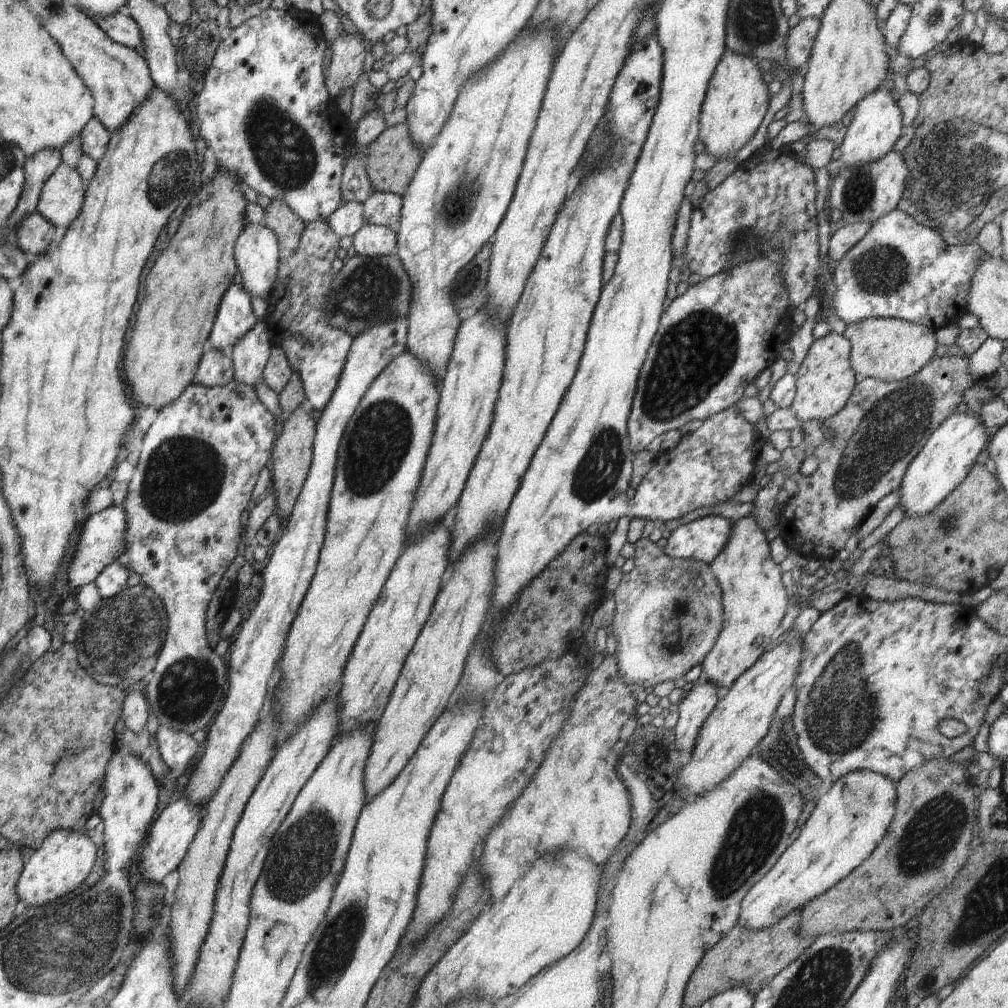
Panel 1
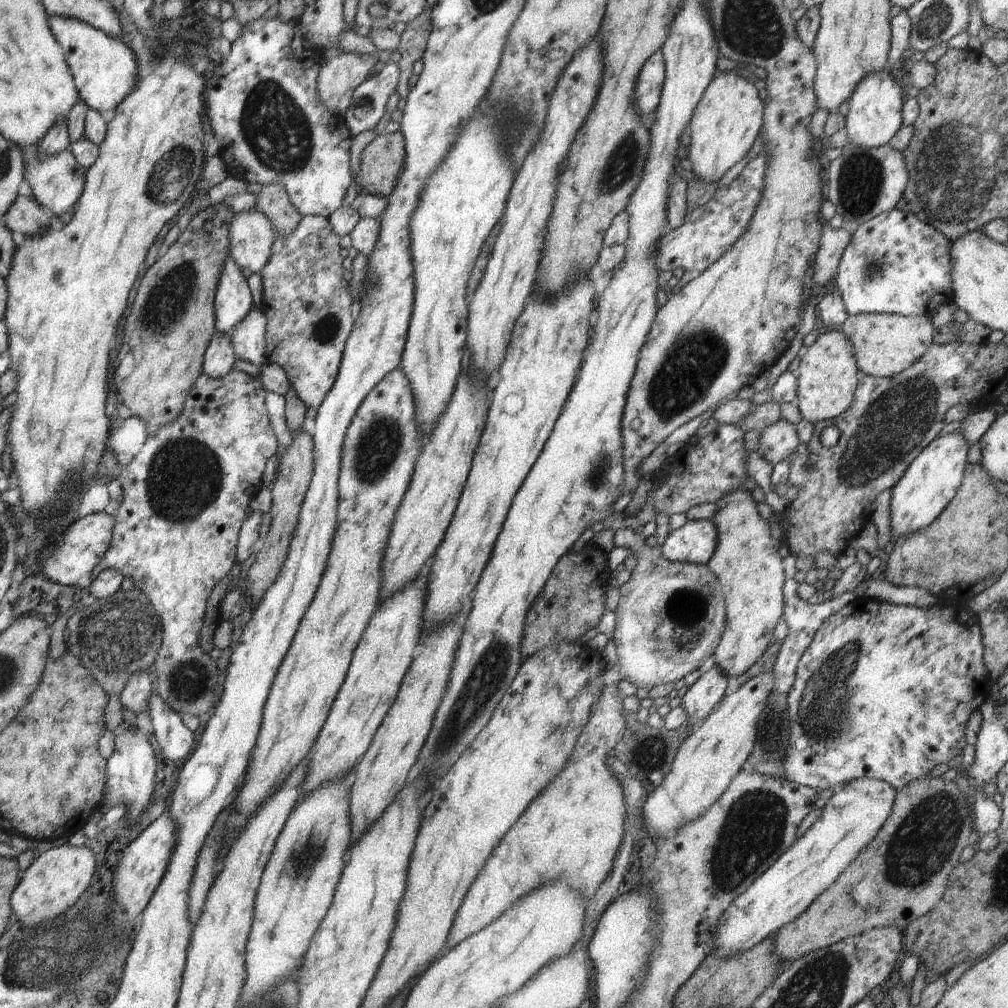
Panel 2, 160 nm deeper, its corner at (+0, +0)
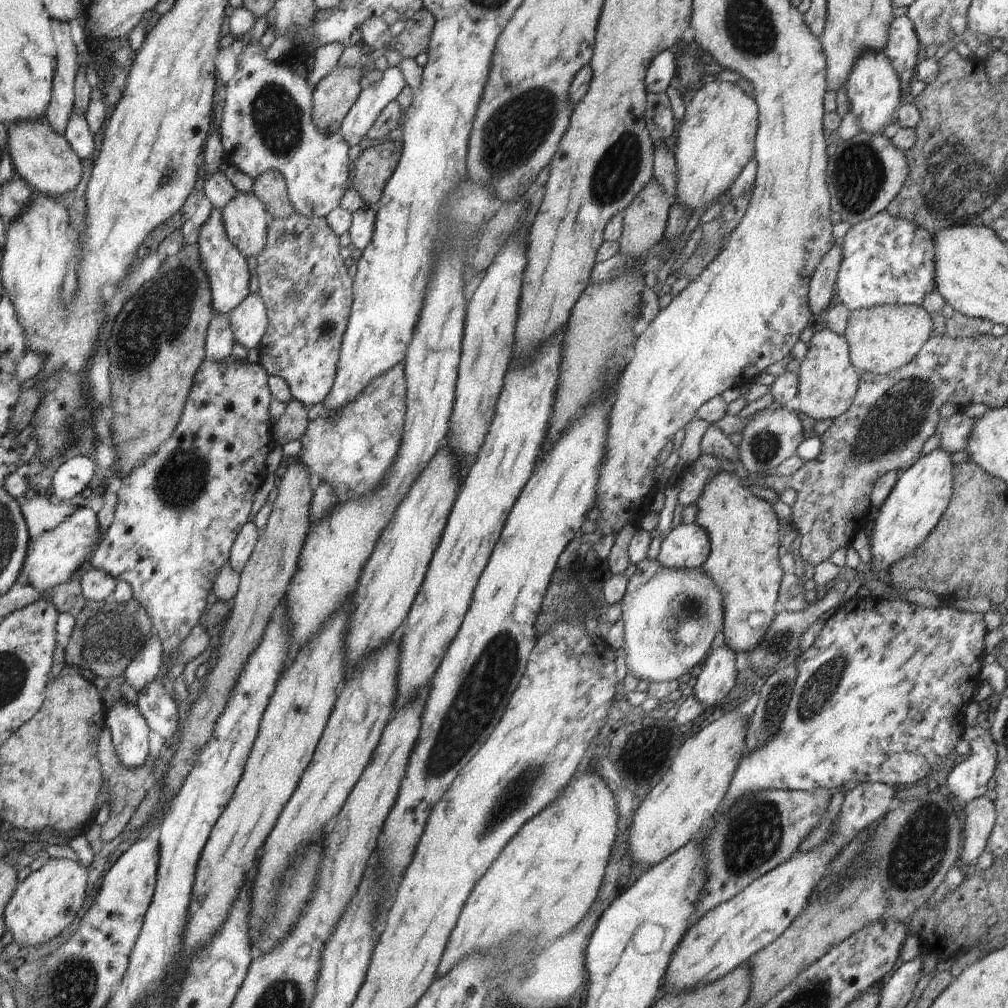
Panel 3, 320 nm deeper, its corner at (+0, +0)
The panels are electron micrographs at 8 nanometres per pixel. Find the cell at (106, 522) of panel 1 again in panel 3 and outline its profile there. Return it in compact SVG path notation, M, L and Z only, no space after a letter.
M82 502L78 508L52 530L43 532L29 544L22 572L36 590L47 591L71 580L82 561L92 556L93 546L100 537L97 513Z

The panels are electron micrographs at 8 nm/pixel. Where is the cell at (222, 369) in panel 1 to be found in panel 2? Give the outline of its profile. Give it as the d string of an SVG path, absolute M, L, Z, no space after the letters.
M216 330L203 356L202 373L220 378L233 369L236 357L230 335Z

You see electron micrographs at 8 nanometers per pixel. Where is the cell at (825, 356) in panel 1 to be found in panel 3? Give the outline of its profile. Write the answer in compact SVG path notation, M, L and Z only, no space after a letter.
M826 328L817 331L813 334L807 357L804 361L800 361L800 373L798 375L798 398L801 400L800 412L819 420L830 419L834 420L839 417L851 405L853 398L857 393L857 384L859 381L860 372L855 368L849 359L849 346L847 340Z

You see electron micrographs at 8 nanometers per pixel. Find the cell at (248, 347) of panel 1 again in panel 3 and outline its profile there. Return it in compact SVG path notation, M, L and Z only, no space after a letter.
M248 293L228 315L235 342L247 350L258 348L269 323L261 296L258 293Z

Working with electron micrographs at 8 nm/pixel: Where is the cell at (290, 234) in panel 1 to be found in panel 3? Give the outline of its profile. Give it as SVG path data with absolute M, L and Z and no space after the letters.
M269 170L259 174L253 180L253 193L272 218L283 219L295 212L289 199L285 178L278 171Z

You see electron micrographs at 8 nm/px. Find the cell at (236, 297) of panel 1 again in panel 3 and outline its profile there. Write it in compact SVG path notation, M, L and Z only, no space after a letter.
M214 207L207 220L196 228L193 241L197 244L199 252L200 270L208 275L211 288L213 310L216 313L228 315L248 296L249 278L247 258L230 242L224 230L221 210Z

